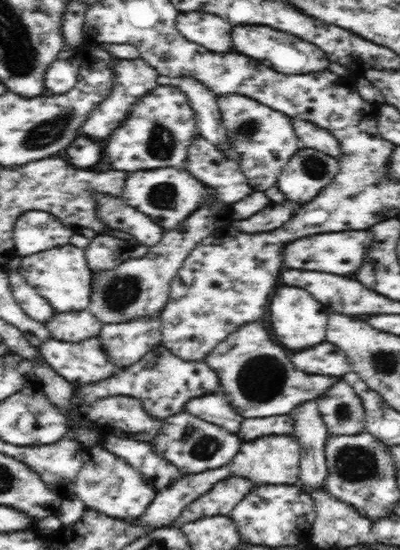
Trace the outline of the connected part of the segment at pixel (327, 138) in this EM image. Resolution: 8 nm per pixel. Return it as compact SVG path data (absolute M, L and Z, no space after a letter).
M291 118L291 122L293 122L293 128L295 128L295 133L300 139L302 147L317 149L317 151L322 151L334 157L335 160L339 160L341 148L339 148L339 142L332 133L317 127L310 121L303 121L302 119L293 121Z

